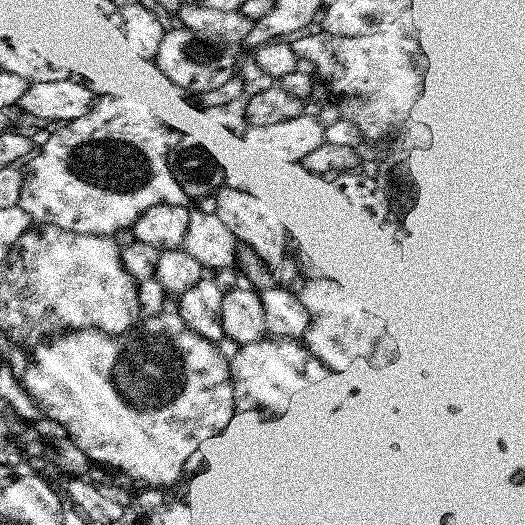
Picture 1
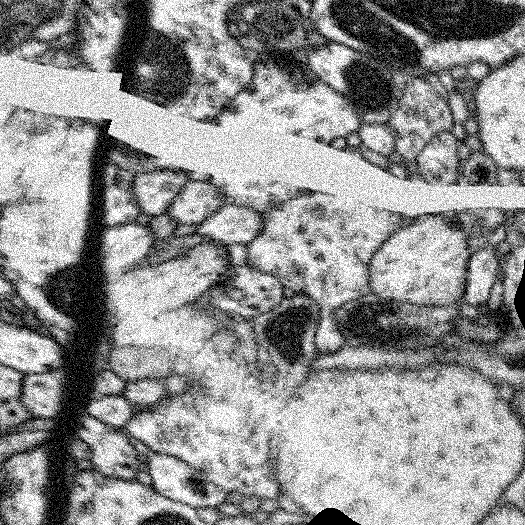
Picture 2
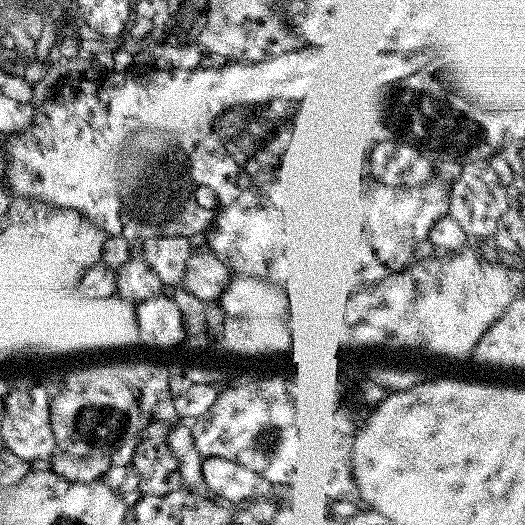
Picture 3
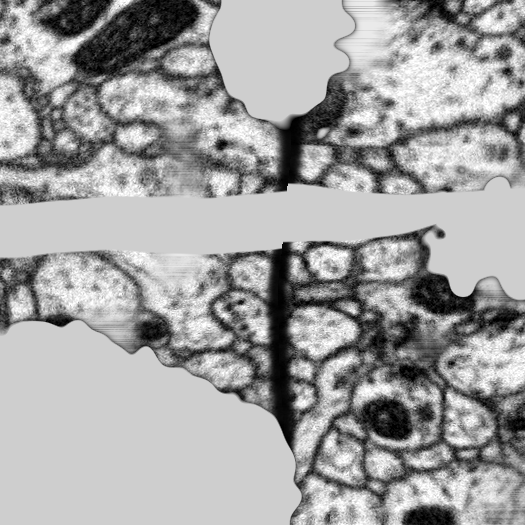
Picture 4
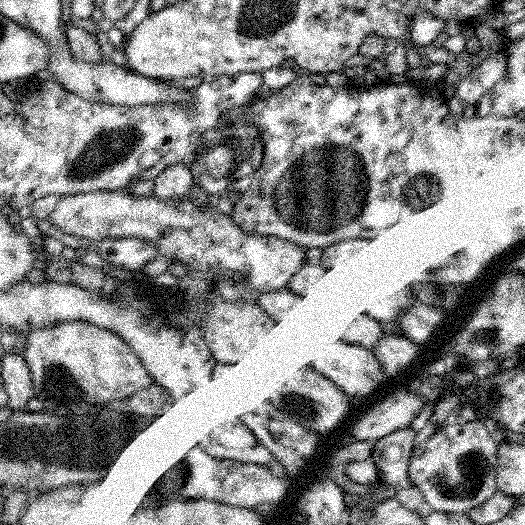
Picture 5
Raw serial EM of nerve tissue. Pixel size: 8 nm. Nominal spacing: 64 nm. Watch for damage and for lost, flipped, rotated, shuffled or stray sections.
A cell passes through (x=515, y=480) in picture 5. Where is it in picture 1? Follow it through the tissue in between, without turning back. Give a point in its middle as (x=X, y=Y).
(x=136, y=31)

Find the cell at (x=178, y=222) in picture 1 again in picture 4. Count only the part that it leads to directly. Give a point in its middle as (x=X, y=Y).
(x=394, y=259)

